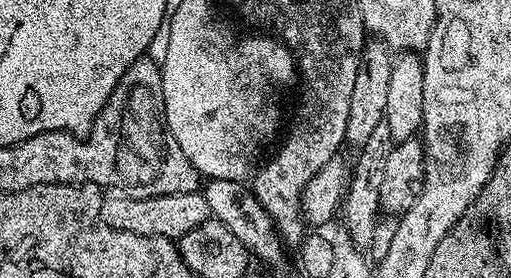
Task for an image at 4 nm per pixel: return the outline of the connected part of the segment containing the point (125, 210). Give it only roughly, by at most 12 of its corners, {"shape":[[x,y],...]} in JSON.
{"shape":[[202,191],[133,198],[103,193],[109,226],[142,236],[189,234],[208,218]]}

